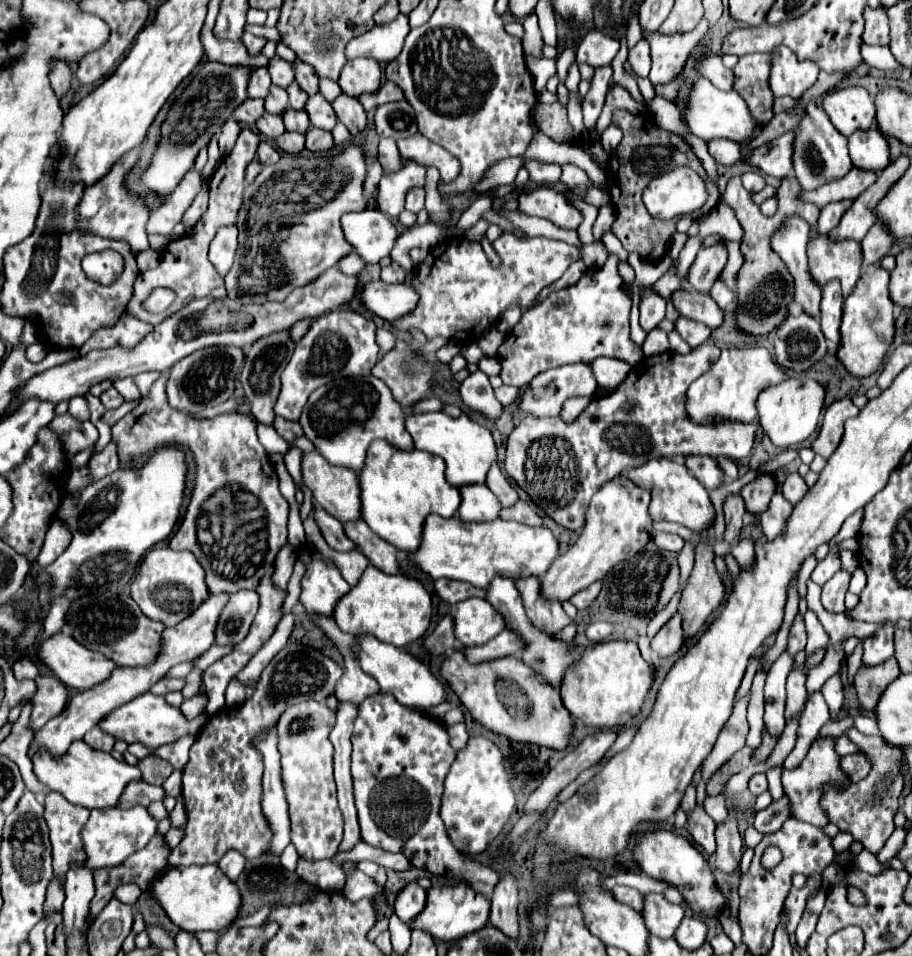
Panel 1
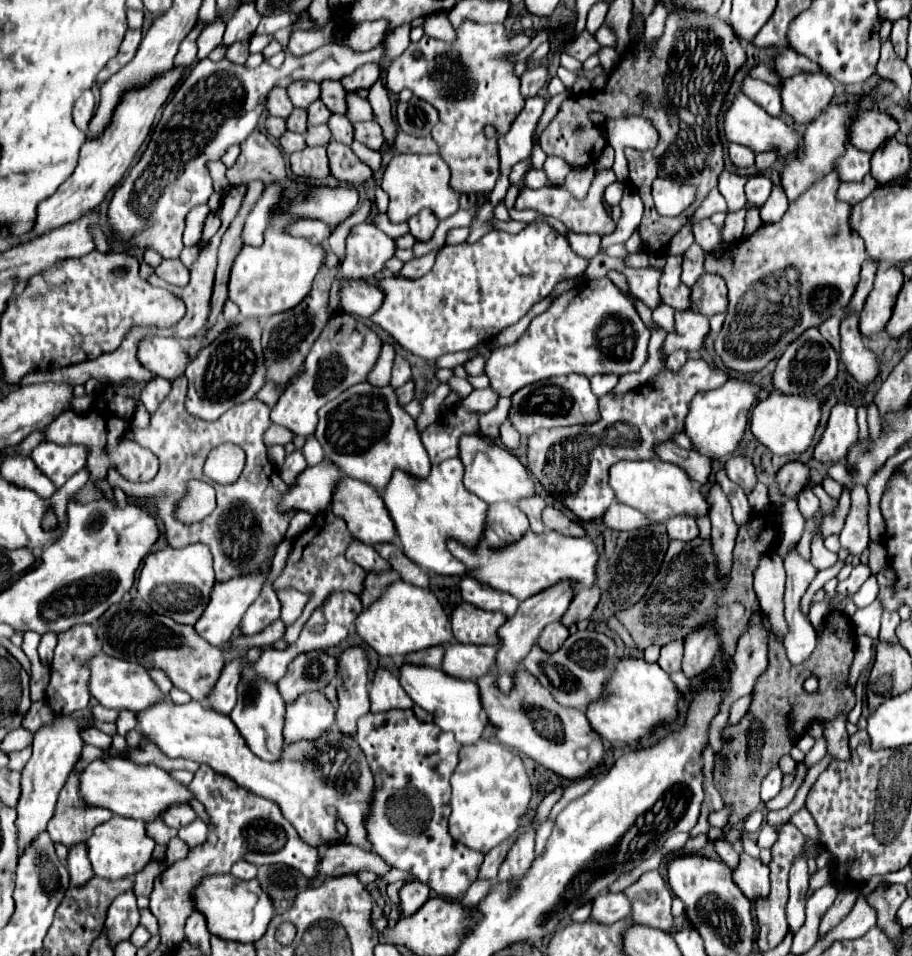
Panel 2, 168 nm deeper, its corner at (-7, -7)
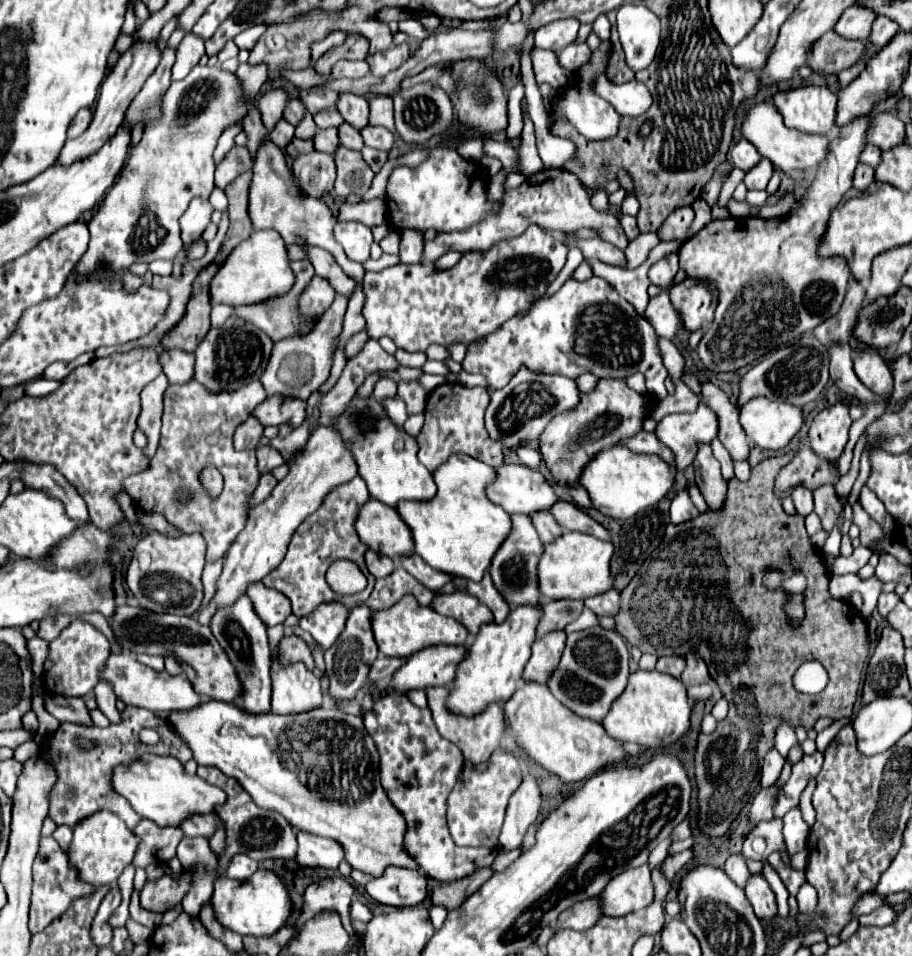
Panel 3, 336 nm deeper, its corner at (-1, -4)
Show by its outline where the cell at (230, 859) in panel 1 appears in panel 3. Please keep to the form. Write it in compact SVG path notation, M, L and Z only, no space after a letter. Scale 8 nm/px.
M234 855L228 871L226 871L226 877L230 879L248 879L254 871L258 871L258 861L250 859L248 855Z

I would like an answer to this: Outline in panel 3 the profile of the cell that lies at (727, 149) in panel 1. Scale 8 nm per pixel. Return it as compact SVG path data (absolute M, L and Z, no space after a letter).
M740 139L740 141L732 147L730 155L732 155L732 163L734 163L734 167L744 169L744 171L752 169L752 167L762 159L762 157L758 155L756 147L750 145L746 139Z

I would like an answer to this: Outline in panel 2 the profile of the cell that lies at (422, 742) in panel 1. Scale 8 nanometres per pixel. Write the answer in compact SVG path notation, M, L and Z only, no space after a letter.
M386 710L372 714L368 712L358 722L356 740L364 750L368 764L374 774L376 792L374 802L368 812L368 840L374 846L374 852L382 856L392 868L404 870L418 878L420 882L428 884L436 894L444 898L460 900L468 886L478 878L480 862L484 854L470 850L468 846L456 842L448 834L448 816L450 816L450 776L458 764L458 750L460 744L454 740L454 734L442 732L432 722L422 722L414 716L412 710Z

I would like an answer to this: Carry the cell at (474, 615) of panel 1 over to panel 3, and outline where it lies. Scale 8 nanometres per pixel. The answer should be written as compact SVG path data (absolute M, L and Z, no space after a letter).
M456 591L450 595L438 595L430 607L434 611L462 623L470 635L476 635L482 623L494 621L492 611L486 605L482 605L476 597L472 597L464 591Z

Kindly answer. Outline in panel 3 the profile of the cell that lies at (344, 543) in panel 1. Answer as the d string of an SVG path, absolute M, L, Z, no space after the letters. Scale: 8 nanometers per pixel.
M368 549L368 551L364 553L364 561L366 561L368 571L370 571L376 579L386 577L386 575L390 575L390 573L394 571L394 561L392 561L390 557L386 557L386 555L378 553L378 551Z

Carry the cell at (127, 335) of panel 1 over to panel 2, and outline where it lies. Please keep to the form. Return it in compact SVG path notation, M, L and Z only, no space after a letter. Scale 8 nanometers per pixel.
M144 338L138 346L138 360L152 374L166 380L184 376L190 362L186 348L176 338Z

